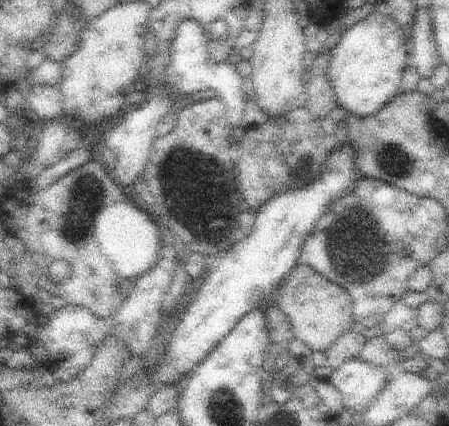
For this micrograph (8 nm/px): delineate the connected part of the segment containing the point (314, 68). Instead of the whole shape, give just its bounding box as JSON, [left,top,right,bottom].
[306,51,338,121]

